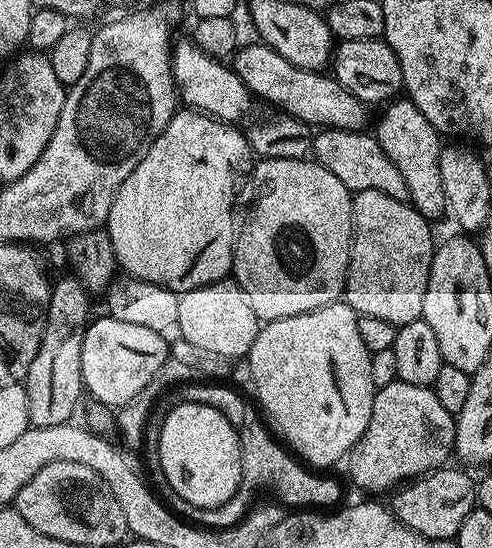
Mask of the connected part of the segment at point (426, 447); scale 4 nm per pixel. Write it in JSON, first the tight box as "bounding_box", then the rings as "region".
{"bounding_box":[346,380,455,490],"region":[[[397,380],[377,389],[370,424],[366,424],[366,432],[352,447],[346,463],[362,489],[386,490],[441,469],[447,463],[444,461],[453,457],[455,445],[455,417],[442,408],[435,389]]]}

